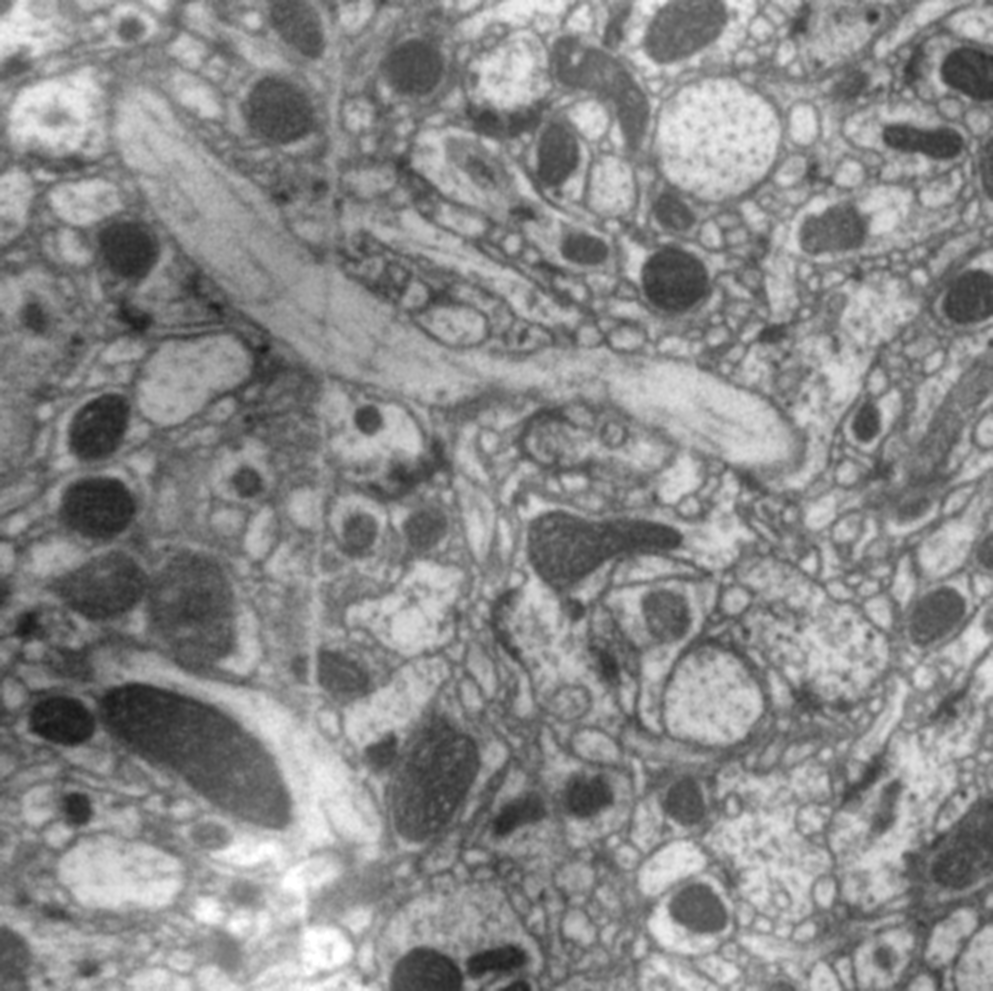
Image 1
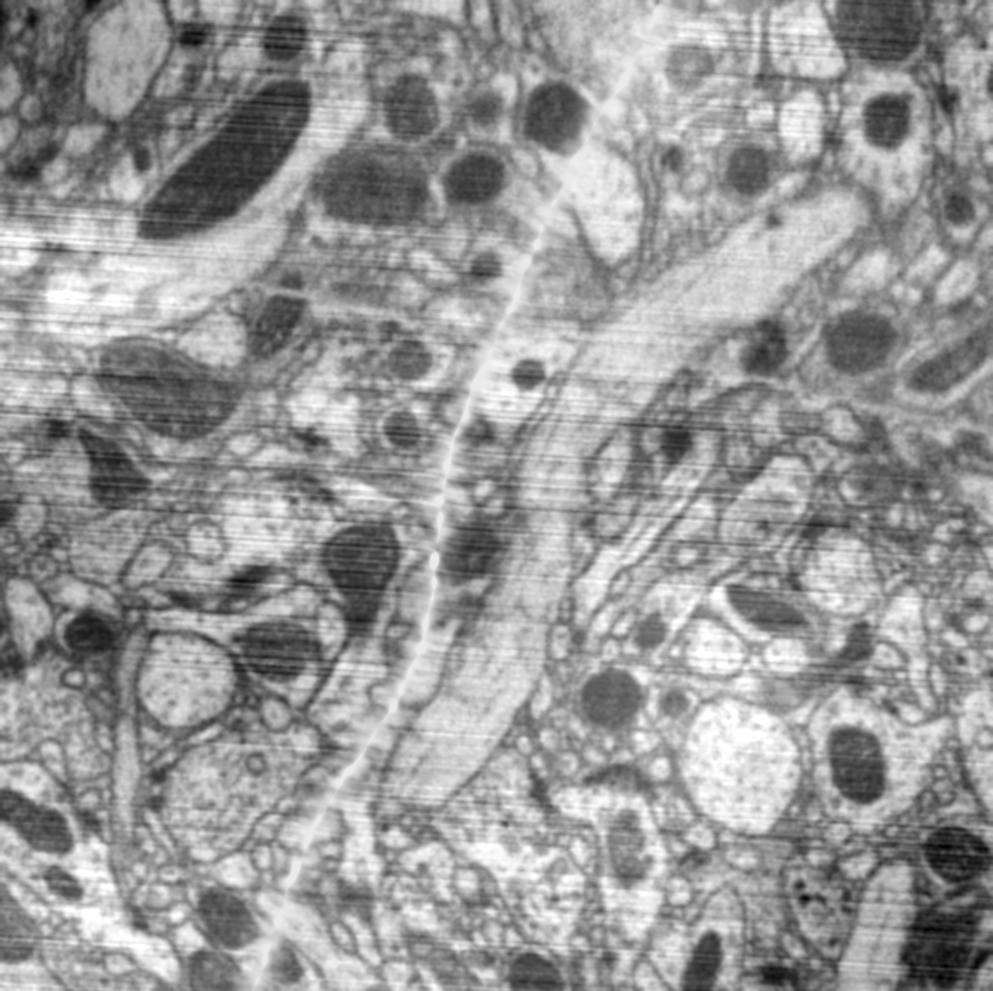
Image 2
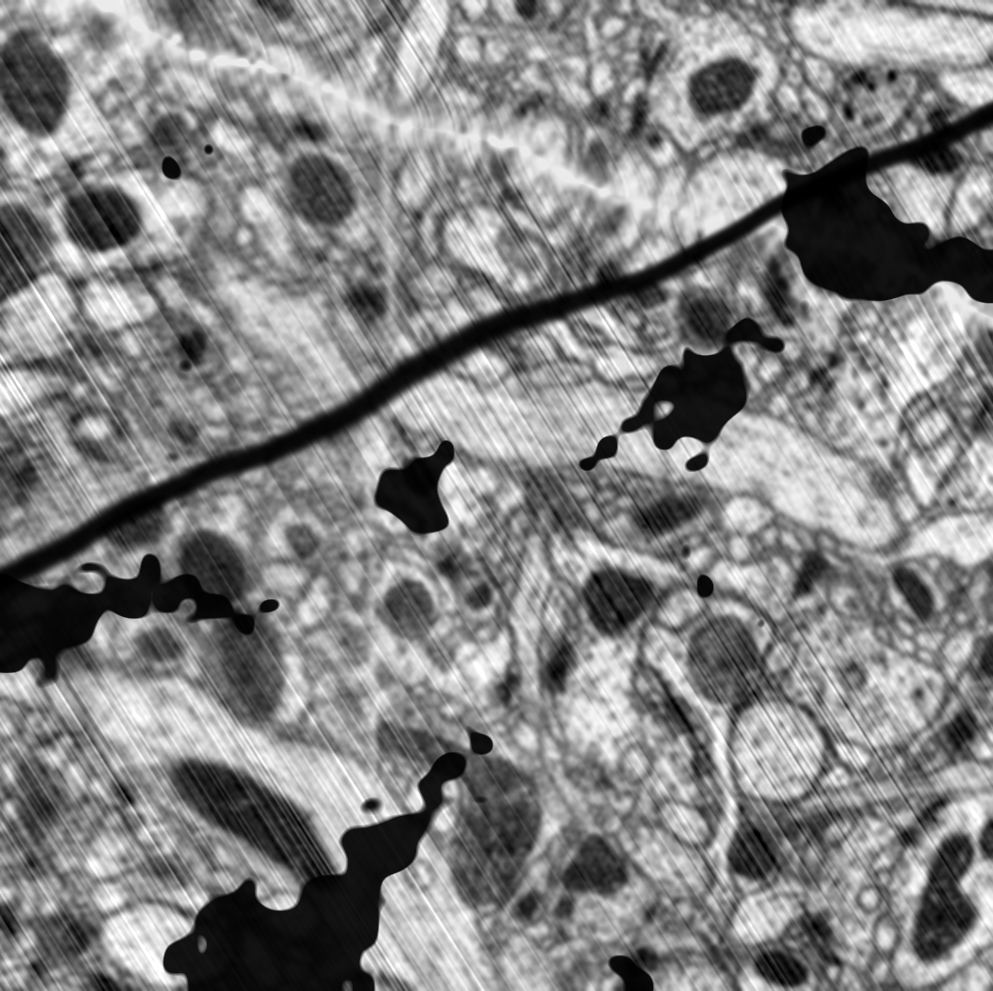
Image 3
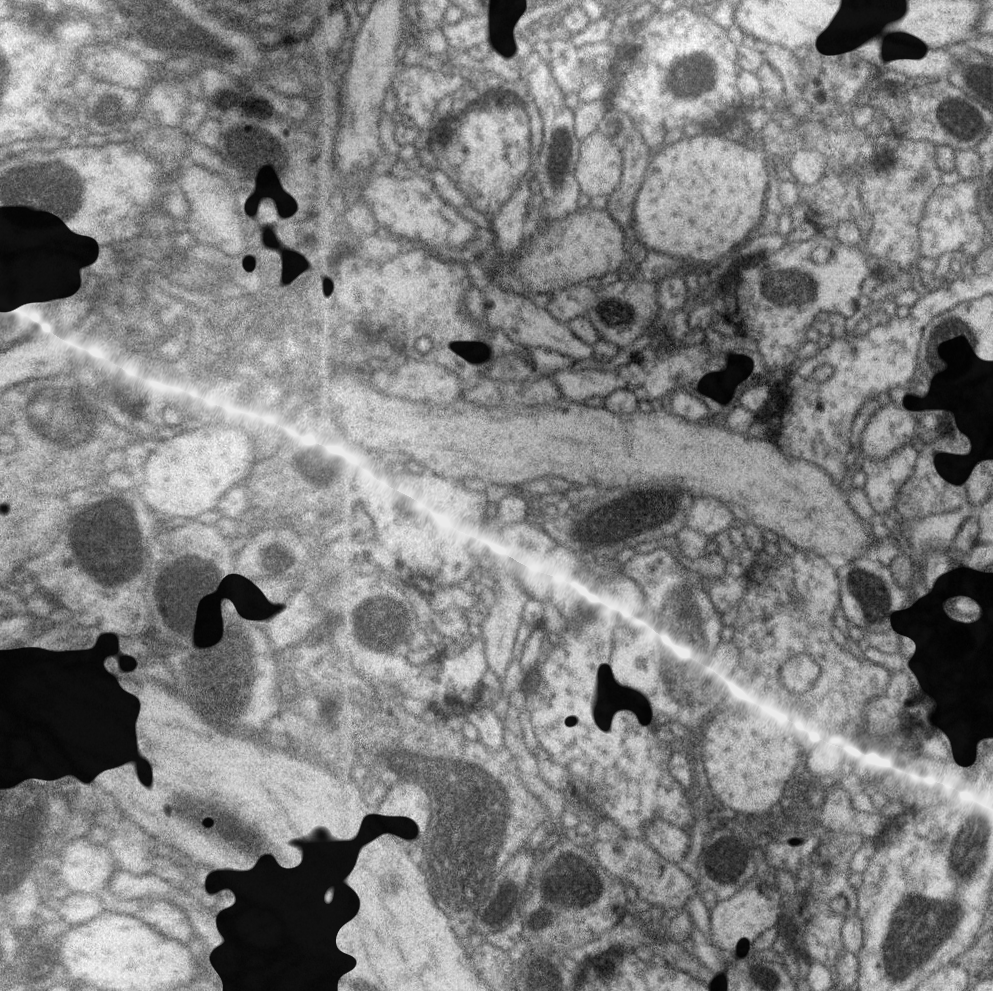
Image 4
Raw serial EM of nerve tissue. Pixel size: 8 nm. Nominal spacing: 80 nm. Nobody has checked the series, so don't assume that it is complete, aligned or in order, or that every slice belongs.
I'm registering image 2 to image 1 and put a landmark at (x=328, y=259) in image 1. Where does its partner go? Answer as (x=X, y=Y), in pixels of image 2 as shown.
(x=696, y=363)

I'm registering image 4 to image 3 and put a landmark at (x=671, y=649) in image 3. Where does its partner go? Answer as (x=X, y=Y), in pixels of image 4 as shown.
(x=645, y=661)

